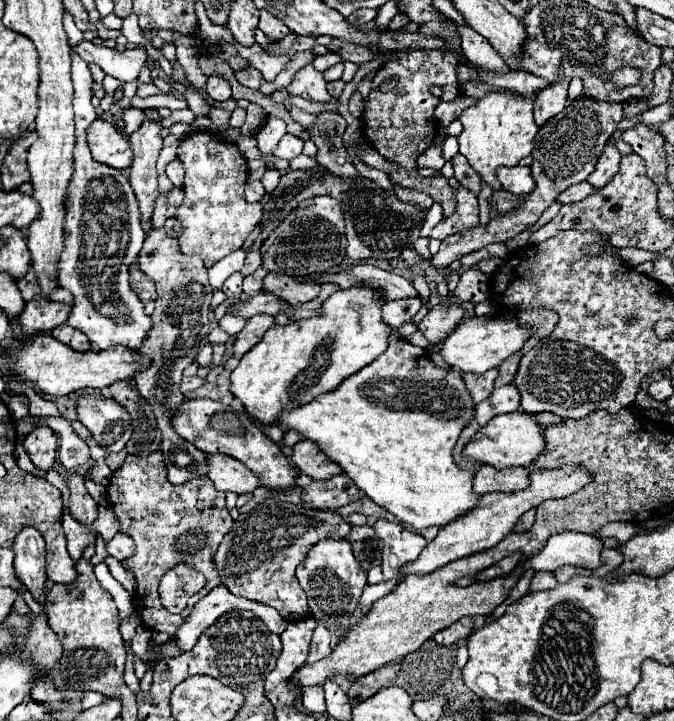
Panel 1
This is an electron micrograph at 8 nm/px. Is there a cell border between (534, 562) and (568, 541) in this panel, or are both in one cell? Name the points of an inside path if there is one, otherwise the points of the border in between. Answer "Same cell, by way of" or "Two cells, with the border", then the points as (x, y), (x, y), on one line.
Same cell, by way of (551, 553)

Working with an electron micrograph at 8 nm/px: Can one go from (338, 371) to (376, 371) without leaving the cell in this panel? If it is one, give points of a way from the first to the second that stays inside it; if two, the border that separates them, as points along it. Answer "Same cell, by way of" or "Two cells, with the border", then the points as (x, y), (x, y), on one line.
Two cells, with the border (312, 401), (324, 393), (336, 390), (349, 376), (354, 376), (361, 368), (374, 362), (389, 347), (391, 336)

